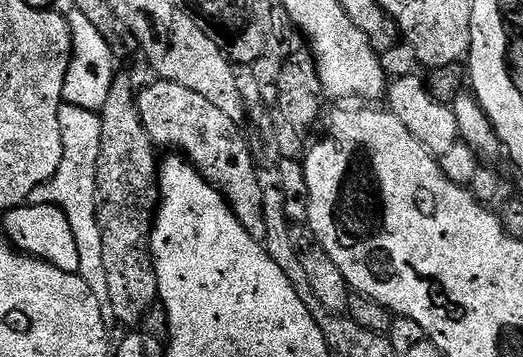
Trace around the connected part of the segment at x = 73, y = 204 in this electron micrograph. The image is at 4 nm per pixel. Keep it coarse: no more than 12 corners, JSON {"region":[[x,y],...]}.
{"region":[[61,103],[62,162],[29,204],[64,211],[79,276],[114,321],[96,221],[97,113]]}

